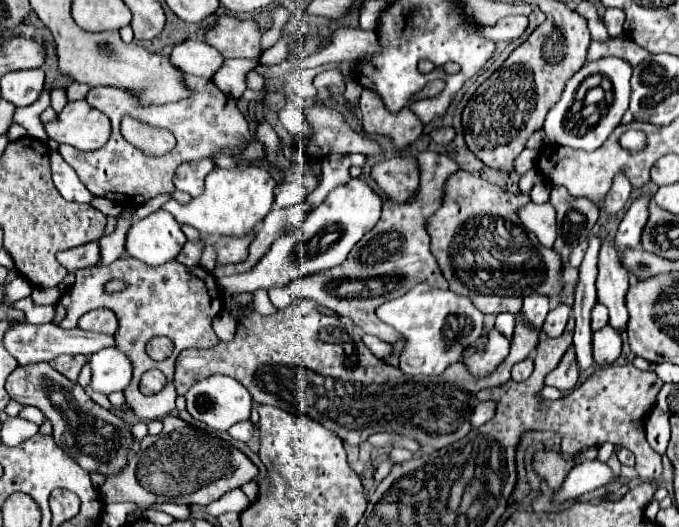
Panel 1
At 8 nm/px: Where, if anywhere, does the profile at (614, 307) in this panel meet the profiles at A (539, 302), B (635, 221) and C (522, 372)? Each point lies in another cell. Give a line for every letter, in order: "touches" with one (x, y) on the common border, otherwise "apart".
A: apart
B: touches (616, 250)
C: apart

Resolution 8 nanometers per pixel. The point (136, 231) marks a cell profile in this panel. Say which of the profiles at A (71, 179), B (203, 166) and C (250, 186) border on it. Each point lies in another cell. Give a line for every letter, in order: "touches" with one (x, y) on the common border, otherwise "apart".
A: apart
B: apart
C: touches (172, 215)

